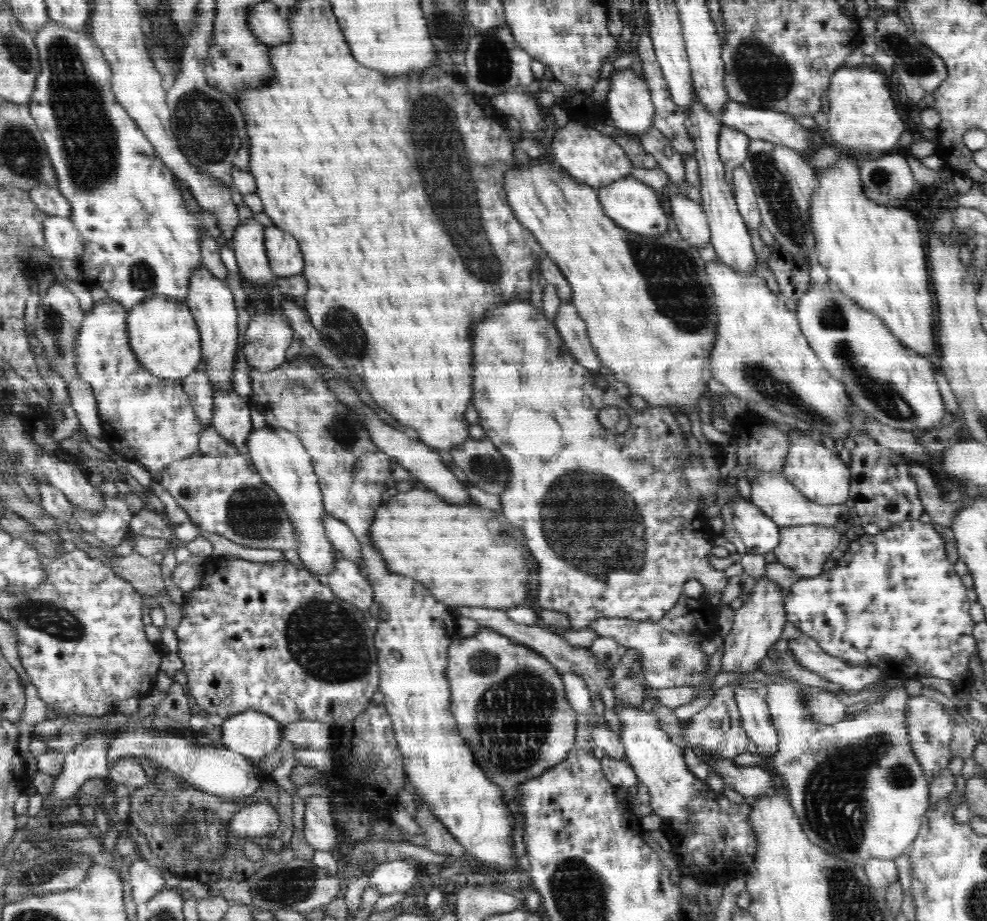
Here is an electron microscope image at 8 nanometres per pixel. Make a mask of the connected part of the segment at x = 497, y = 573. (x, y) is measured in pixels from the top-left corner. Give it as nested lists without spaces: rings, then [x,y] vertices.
[[[416,488],[410,492],[400,492],[378,510],[370,526],[370,539],[374,549],[378,550],[382,559],[390,566],[390,571],[394,570],[402,576],[422,582],[434,598],[450,608],[485,607],[508,610],[524,606],[526,602],[530,580],[530,565],[524,555],[529,550],[526,537],[522,529],[506,522],[501,513],[496,514],[482,506],[454,506],[444,502],[434,492]]]

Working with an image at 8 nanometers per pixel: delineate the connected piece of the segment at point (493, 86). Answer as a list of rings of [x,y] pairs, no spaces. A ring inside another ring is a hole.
[[[508,25],[473,33],[465,50],[467,74],[460,79],[481,100],[510,90],[515,86],[528,86],[535,81],[530,64],[533,58],[516,42]]]

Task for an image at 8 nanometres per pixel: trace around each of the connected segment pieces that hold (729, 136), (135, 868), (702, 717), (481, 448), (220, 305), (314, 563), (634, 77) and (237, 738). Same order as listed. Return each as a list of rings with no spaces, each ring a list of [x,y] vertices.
[[[722,126],[719,135],[718,153],[726,170],[741,167],[747,160],[750,138],[746,134]]]
[[[135,857],[129,869],[128,884],[136,903],[145,903],[154,898],[160,890],[164,889],[164,876],[156,866],[150,866],[143,858]]]
[[[733,684],[719,688],[710,699],[707,707],[694,715],[689,724],[684,725],[683,734],[686,746],[693,748],[697,753],[702,751],[712,754],[712,756],[733,759],[734,756],[753,749],[752,742],[748,734],[741,726],[741,714],[737,709],[737,704],[733,695]]]
[[[468,438],[449,450],[453,464],[467,476],[470,485],[498,495],[509,481],[509,466],[488,438]]]
[[[198,267],[189,278],[189,287],[185,298],[200,333],[202,343],[202,361],[210,377],[214,392],[232,392],[234,383],[232,373],[238,348],[238,312],[234,295],[225,281],[216,278],[206,267]]]
[[[265,426],[261,429],[254,429],[246,437],[245,448],[245,453],[249,455],[254,468],[284,503],[284,509],[294,525],[294,533],[300,539],[298,554],[302,563],[312,574],[317,574],[324,579],[335,565],[334,551],[336,550],[325,537],[322,517],[326,514],[322,493],[306,447],[293,432]]]
[[[626,67],[615,70],[611,74],[610,90],[606,97],[605,106],[608,108],[609,116],[614,120],[618,130],[630,133],[634,136],[642,136],[650,128],[654,128],[654,103],[648,90],[647,82],[643,79],[637,69]]]
[[[245,710],[222,724],[222,741],[226,749],[256,762],[276,751],[280,740],[280,724],[257,710]]]

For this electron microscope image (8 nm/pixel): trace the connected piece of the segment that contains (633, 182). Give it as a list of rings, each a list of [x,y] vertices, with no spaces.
[[[626,177],[601,186],[597,191],[604,213],[623,229],[638,232],[641,236],[650,236],[650,238],[664,234],[668,230],[668,216],[660,205],[662,195],[659,195],[658,199],[657,191],[651,186],[636,178]]]

